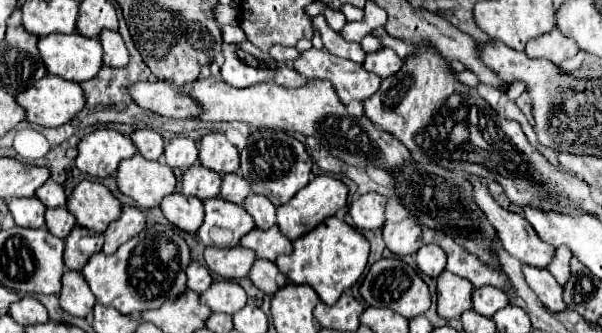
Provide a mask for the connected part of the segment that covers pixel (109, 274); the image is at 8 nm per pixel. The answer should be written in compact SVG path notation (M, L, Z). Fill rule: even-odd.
M150 225L136 237L118 247L116 253L96 253L88 259L82 275L96 301L118 309L124 315L158 309L186 291L186 267L190 265L190 247L182 233L172 225Z

